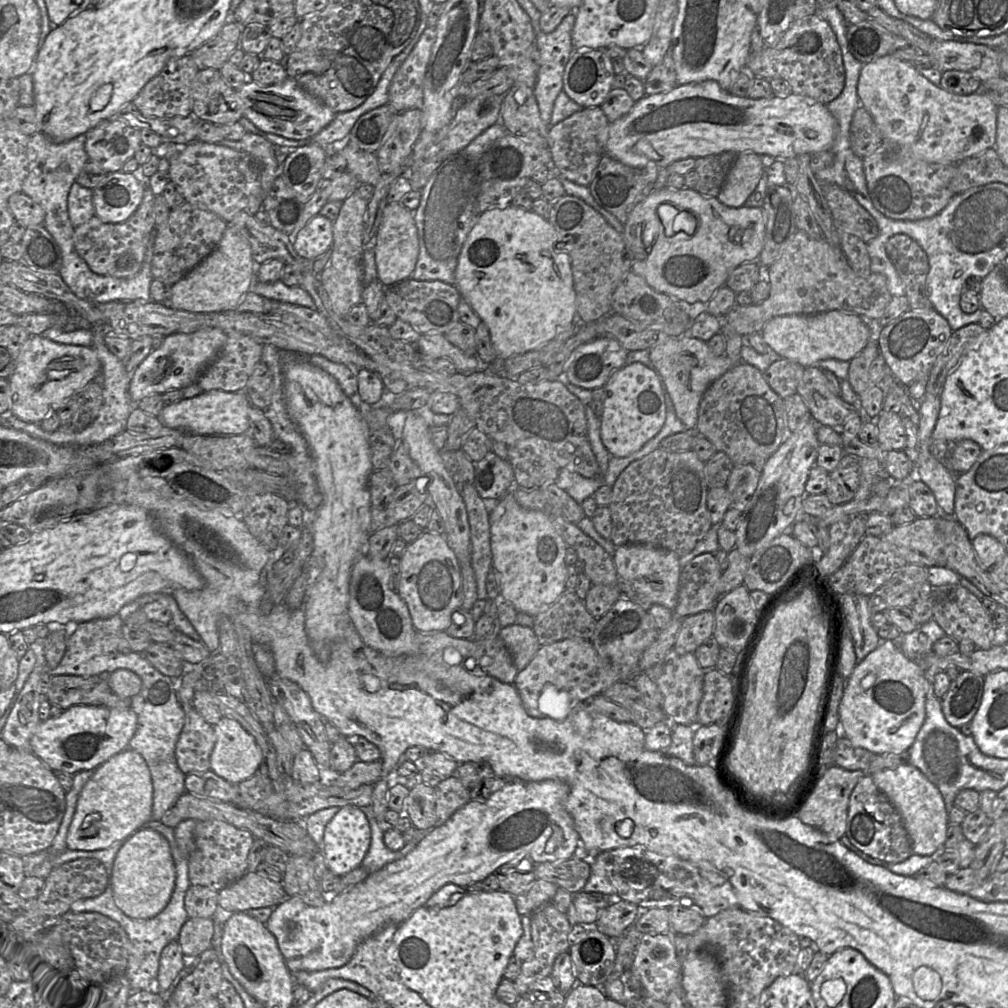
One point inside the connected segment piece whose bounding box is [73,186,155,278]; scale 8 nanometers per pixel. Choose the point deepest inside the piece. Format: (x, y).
(111, 249)

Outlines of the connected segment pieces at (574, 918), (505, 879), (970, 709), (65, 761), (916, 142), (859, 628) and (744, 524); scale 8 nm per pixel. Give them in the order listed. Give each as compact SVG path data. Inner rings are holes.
M582 892L574 895L566 914L571 925L593 924L602 911L609 905L618 903L621 899L616 895L605 895L599 892Z
M521 860L499 868L496 876L500 890L514 897L524 893L537 879L534 870L535 864L531 860Z
M964 670L941 700L947 722L956 728L970 723L981 704L985 676Z
M76 705L58 718L41 722L32 736L32 753L54 772L77 772L95 769L103 762L127 749L137 729L137 715L132 708L118 709L105 706Z
M892 55L863 65L858 96L884 140L904 146L925 162L959 163L995 147L998 107L986 94L981 90L971 95L949 93L925 78L913 63Z
M847 593L841 595L841 601L846 617L846 625L851 633L857 662L860 663L874 651L881 640L872 624L872 612L869 607L869 597Z
M812 418L803 428L792 432L767 459L757 489L741 513L739 524L735 530L735 548L742 555L752 557L773 539L788 532L803 515L802 505L806 496L805 484L810 469L816 465L816 458L821 445L817 439L819 425L821 424Z

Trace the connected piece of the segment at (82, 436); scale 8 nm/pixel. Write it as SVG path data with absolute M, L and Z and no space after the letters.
M95 325L91 328L93 334L93 344L91 347L98 355L102 366L101 374L97 380L99 380L102 386L104 400L98 416L89 426L81 431L64 430L60 427L56 431L47 432L40 427L39 423L24 422L12 414L6 414L4 419L1 418L2 423L17 431L25 432L32 437L55 445L76 447L99 444L125 431L127 420L133 409L137 407L137 405L133 403L129 394L132 373L126 370L124 361L111 353L106 346L104 339L107 329L107 327Z

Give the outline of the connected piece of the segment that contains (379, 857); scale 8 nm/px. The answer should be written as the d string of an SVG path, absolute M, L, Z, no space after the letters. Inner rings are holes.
M372 805L360 808L365 813L371 829L370 846L361 864L369 874L382 869L388 863L406 856L430 831L417 829L417 833L412 841L408 842L402 849L392 851L384 843L384 832L387 827L375 818Z

